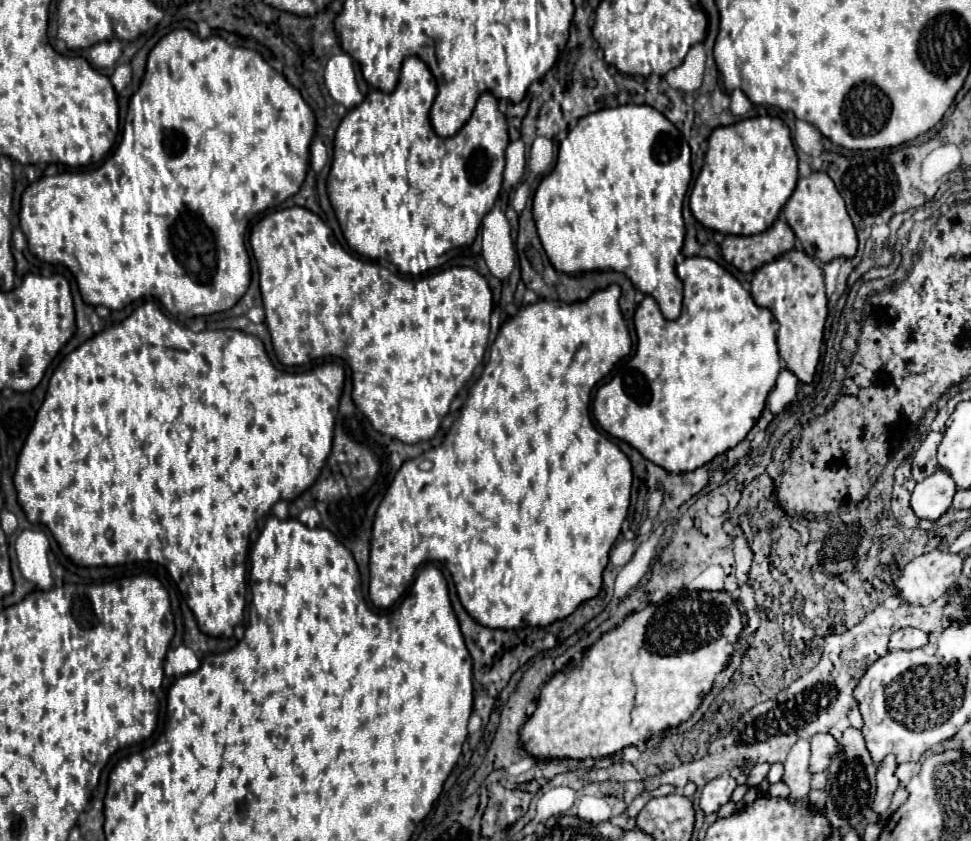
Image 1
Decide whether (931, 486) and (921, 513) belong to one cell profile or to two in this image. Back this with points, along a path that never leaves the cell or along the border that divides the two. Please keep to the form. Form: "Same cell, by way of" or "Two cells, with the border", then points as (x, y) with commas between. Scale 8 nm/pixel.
Same cell, by way of (925, 500)

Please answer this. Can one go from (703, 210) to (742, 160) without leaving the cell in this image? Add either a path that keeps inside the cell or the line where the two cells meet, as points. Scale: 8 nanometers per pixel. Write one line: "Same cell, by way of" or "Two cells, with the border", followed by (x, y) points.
Same cell, by way of (721, 222), (752, 188), (744, 159)

